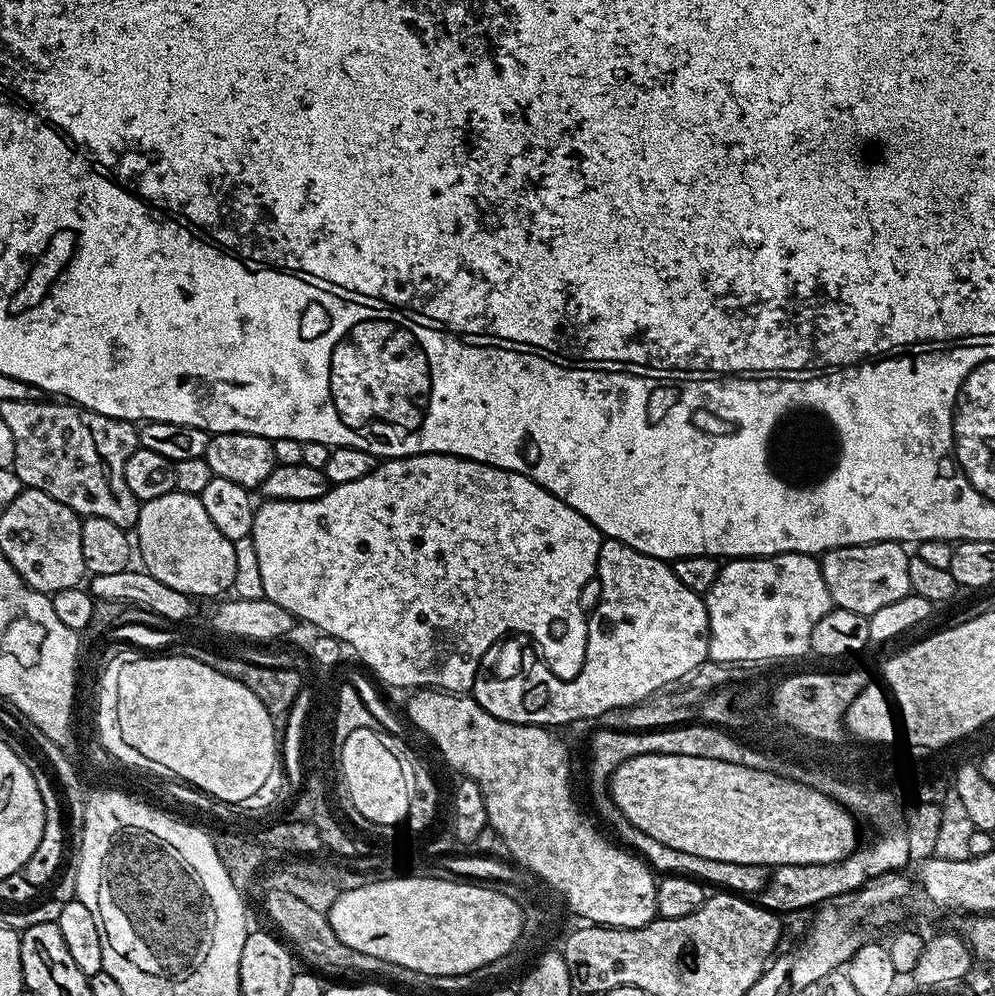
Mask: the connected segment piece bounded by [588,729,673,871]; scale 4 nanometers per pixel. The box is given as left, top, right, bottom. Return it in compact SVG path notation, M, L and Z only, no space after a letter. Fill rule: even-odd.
M597 729L590 740L592 750L590 752L590 780L588 782L588 798L592 806L593 815L603 824L612 826L616 832L615 835L624 841L629 847L632 847L643 859L656 871L660 864L664 864L664 856L672 856L672 847L658 842L656 838L650 838L648 834L634 827L629 819L622 814L622 810L613 802L609 794L611 775L618 766L632 757L638 757L642 754L650 753L652 748L656 748L656 731L649 730L645 733L633 733L614 731L612 729Z

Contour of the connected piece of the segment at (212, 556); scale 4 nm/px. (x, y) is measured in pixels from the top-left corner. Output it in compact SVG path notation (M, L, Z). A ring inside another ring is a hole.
M175 491L143 501L134 540L141 546L147 572L158 578L158 582L166 582L166 586L174 586L174 590L187 596L220 598L236 580L237 545L210 522L210 514L206 514L206 506L202 506L199 496Z

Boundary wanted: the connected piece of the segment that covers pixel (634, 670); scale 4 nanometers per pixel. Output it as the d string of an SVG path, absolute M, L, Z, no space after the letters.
M610 539L601 543L598 558L600 601L596 604L594 634L588 637L586 658L580 673L573 680L567 680L566 686L551 689L546 697L546 712L548 708L548 716L553 720L553 725L569 726L575 720L595 720L598 714L606 714L606 710L641 704L661 690L691 677L700 660L708 660L708 629L696 625L708 614L704 596L694 590L686 590L686 586L678 582L678 574L674 574L671 563L657 556L642 554L622 542Z

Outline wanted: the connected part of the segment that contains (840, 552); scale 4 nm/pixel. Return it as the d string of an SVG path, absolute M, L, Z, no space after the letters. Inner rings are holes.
M883 540L873 544L855 544L845 548L835 548L823 553L819 557L822 578L826 578L826 590L830 590L830 598L835 607L842 610L850 610L854 614L862 614L870 617L882 606L890 606L890 602L898 602L898 598L906 598L910 595L910 552L907 552L903 543L894 540Z

